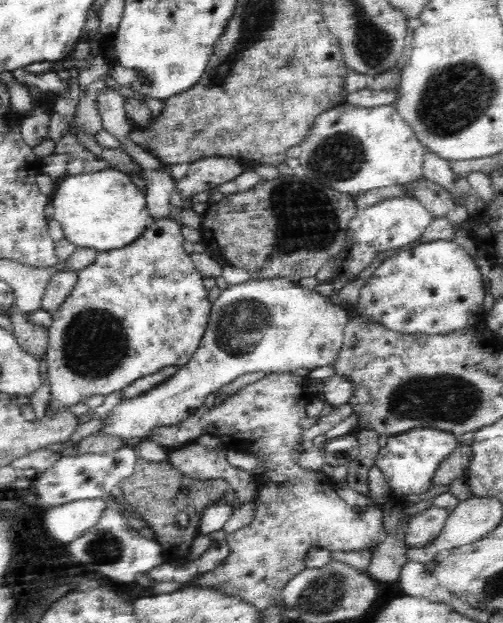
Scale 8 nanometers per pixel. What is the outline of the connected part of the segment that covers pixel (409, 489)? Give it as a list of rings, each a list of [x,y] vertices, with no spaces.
[[[413,428],[408,432],[389,436],[384,448],[377,454],[375,465],[396,496],[422,494],[429,490],[439,464],[454,452],[457,444],[457,436],[451,432],[437,428]]]

